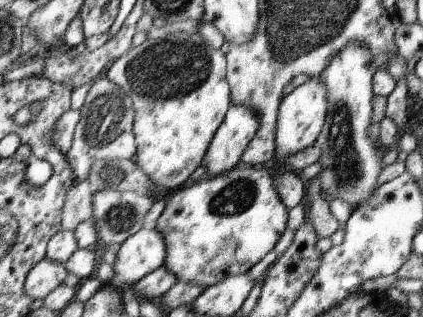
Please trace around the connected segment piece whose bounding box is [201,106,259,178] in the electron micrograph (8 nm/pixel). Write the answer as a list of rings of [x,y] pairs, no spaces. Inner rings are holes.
[[[229,106],[201,162],[207,174],[215,178],[231,172],[241,162],[247,144],[257,132],[257,126],[259,118],[251,108]]]

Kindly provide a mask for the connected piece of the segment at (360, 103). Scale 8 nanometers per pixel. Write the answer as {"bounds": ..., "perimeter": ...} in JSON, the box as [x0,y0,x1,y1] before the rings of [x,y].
{"bounds":[313,42,385,210],"perimeter":[[[349,42],[317,76],[327,90],[325,124],[313,144],[321,150],[321,158],[317,160],[317,164],[323,168],[317,176],[321,180],[321,196],[325,196],[325,200],[343,200],[351,206],[351,210],[359,208],[373,196],[373,190],[377,188],[377,174],[383,170],[381,158],[385,152],[377,142],[367,138],[367,126],[371,124],[375,96],[371,80],[377,70],[379,64],[375,62],[371,50],[359,42]]]}

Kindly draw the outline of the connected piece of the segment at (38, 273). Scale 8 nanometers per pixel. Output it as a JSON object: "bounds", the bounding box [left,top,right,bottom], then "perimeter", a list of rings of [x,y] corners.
{"bounds":[23,258,69,300],"perimeter":[[[43,258],[35,268],[29,270],[25,284],[23,284],[23,292],[31,300],[37,300],[37,298],[45,300],[57,286],[63,284],[67,274],[69,272],[65,270],[65,266],[49,260],[49,258]]]}

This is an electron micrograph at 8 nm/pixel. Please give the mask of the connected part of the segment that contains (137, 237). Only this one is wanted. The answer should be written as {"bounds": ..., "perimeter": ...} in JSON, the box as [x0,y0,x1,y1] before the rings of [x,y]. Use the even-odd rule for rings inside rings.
{"bounds":[109,226,165,292],"perimeter":[[[153,226],[141,228],[113,252],[115,264],[109,284],[119,292],[123,292],[125,286],[137,284],[143,276],[155,272],[165,262],[165,242],[161,232]]]}

